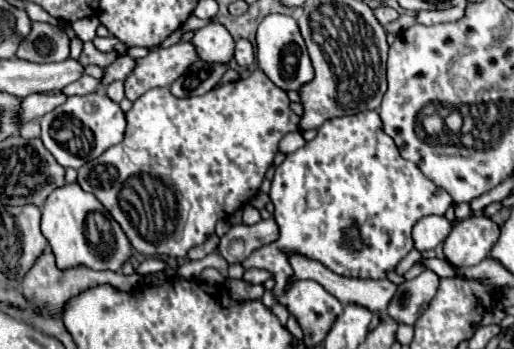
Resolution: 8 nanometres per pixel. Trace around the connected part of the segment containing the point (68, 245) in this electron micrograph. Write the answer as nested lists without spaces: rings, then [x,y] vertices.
[[[68,183],[62,189],[56,189],[54,193],[50,193],[50,197],[46,199],[46,205],[42,207],[42,235],[48,239],[52,253],[56,257],[56,265],[58,269],[66,271],[72,267],[88,267],[94,271],[120,271],[122,265],[132,257],[132,246],[128,237],[124,235],[124,231],[120,229],[120,225],[114,225],[114,253],[110,253],[110,257],[106,257],[106,261],[98,261],[98,257],[94,257],[94,253],[90,253],[90,245],[86,245],[86,217],[92,211],[100,211],[106,216],[106,209],[102,207],[102,203],[92,195],[80,189],[78,183]]]

